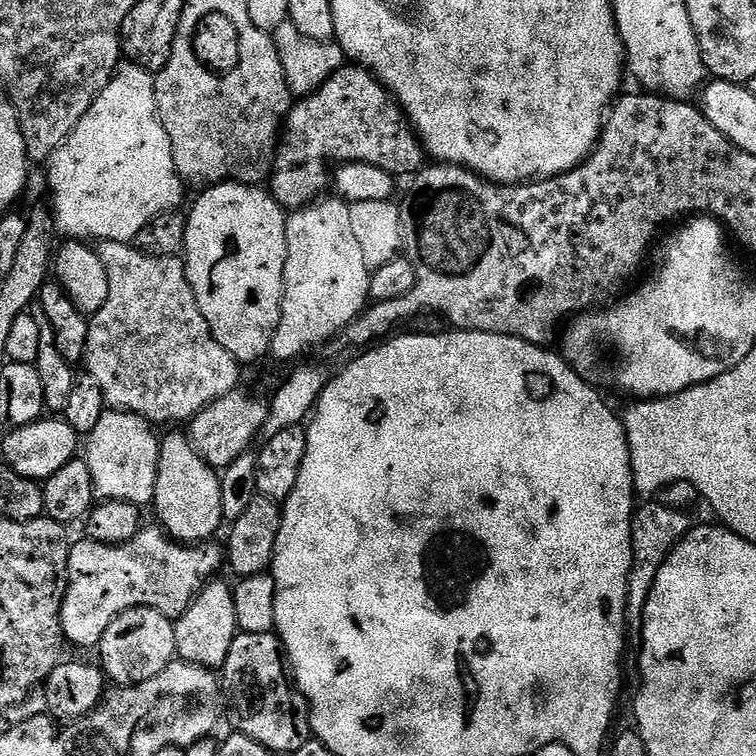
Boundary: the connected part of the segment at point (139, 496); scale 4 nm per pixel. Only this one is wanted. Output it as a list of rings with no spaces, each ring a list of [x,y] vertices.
[[[105,410],[98,418],[98,426],[87,433],[86,459],[94,482],[94,490],[100,500],[121,500],[141,506],[151,505],[156,498],[158,478],[158,454],[161,437],[149,421],[132,412]]]

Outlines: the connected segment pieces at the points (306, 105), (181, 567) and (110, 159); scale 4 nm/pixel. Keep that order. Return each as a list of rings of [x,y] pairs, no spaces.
[[[345,66],[339,68],[318,91],[293,103],[284,121],[276,150],[276,162],[272,166],[270,177],[272,197],[285,210],[306,208],[310,204],[317,203],[325,195],[324,187],[327,184],[329,187],[330,169],[353,160],[385,168],[393,177],[401,178],[400,176],[408,175],[411,177],[425,167],[426,153],[423,144],[420,143],[419,135],[408,123],[395,96],[367,68]]]
[[[159,526],[141,527],[140,532],[125,544],[103,544],[97,540],[81,538],[68,550],[68,589],[60,615],[64,639],[69,645],[95,649],[106,634],[110,622],[131,608],[153,608],[169,618],[180,616],[192,605],[196,595],[219,573],[216,571],[220,564],[222,568],[225,560],[225,553],[216,542],[201,542],[195,546],[181,544]]]
[[[125,63],[117,68],[112,81],[98,94],[90,110],[82,114],[82,122],[78,122],[70,138],[58,146],[51,160],[47,161],[46,168],[48,184],[52,187],[50,207],[54,213],[56,232],[65,232],[63,235],[68,238],[87,238],[92,242],[132,242],[155,216],[179,209],[186,185],[174,166],[170,138],[160,121],[153,73],[139,68],[137,64]]]

